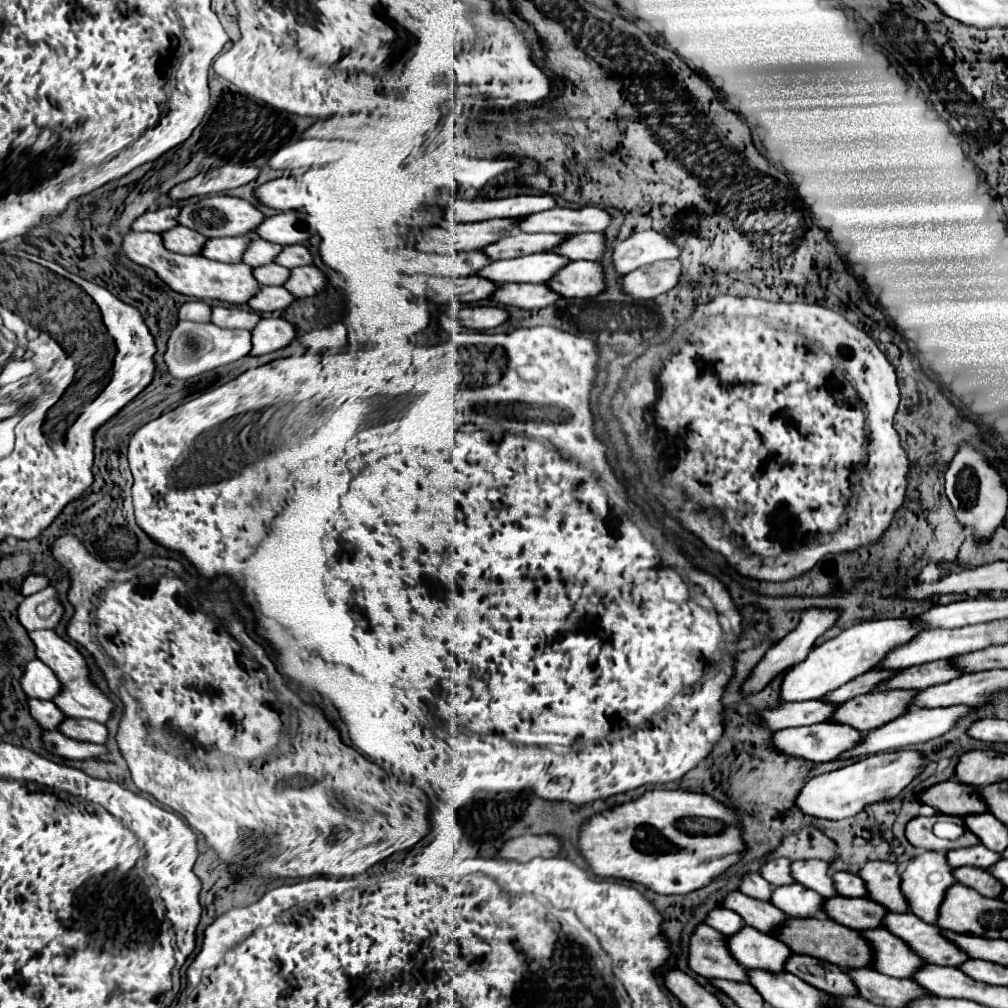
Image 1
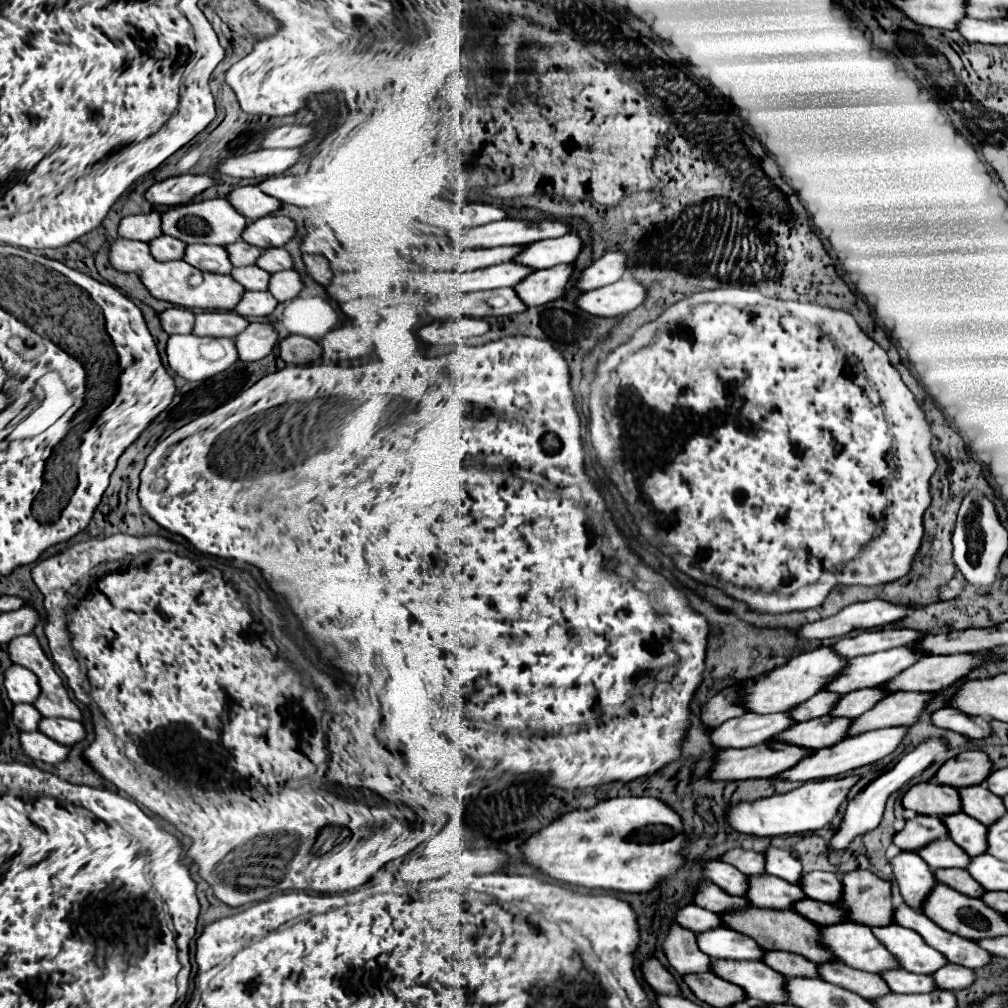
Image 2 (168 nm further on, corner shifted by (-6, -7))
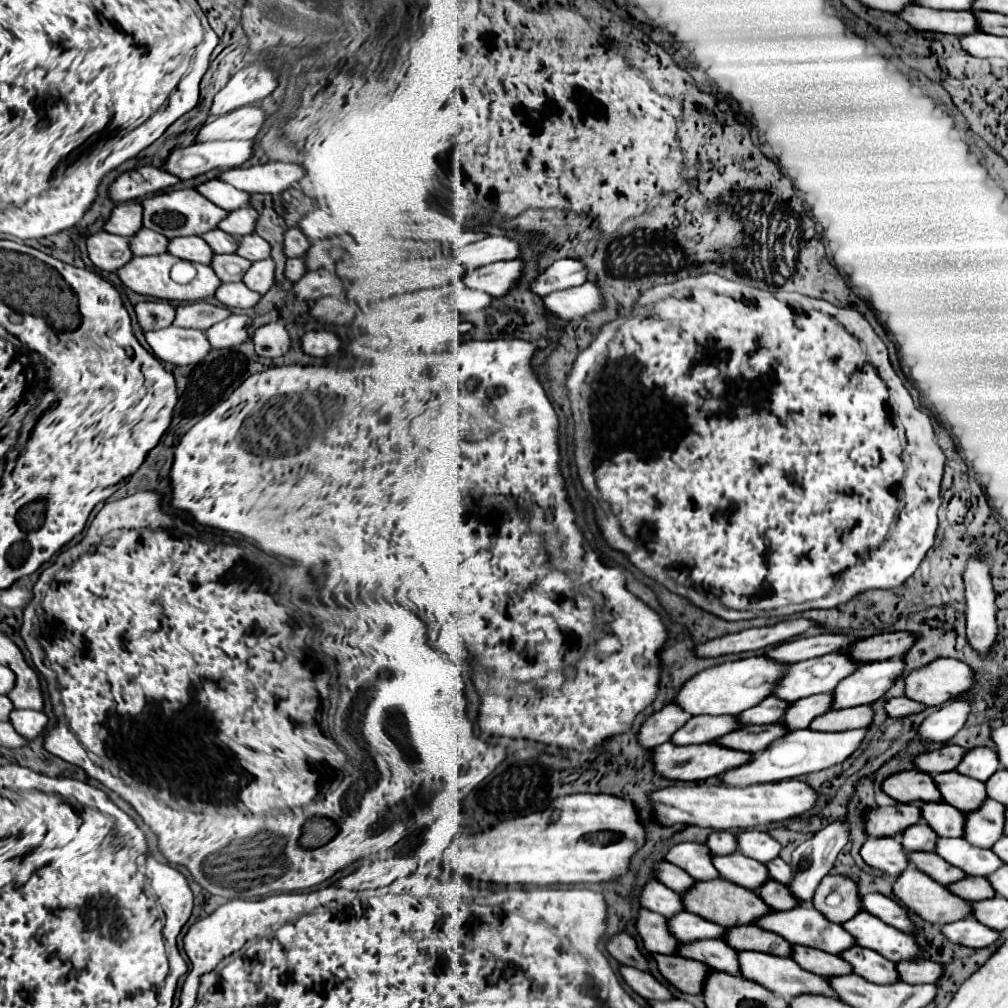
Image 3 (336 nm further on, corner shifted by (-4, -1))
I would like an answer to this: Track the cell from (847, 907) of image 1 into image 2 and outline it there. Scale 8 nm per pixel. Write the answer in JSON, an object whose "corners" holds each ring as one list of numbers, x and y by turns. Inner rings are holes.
{"corners":[[802,900,794,906,794,910,808,918,810,922,818,924,818,926,830,926,830,924,838,924,846,920,846,912,844,908,836,906,836,904,826,904,826,902,816,902,816,900]]}

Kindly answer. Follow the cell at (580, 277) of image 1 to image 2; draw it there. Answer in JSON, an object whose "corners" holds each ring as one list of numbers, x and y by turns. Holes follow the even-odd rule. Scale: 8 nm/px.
{"corners":[[558,264,548,270,534,270,514,292,526,306,542,306,550,300,564,296,564,288,570,282,572,268,568,264]]}

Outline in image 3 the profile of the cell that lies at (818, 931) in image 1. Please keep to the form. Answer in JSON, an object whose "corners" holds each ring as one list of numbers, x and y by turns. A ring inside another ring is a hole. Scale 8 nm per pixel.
{"corners":[[724,878,712,880,712,882,696,882,692,894,684,894,684,904,688,906,688,912,698,914,714,924,736,928,736,926,748,926,754,924,758,918,772,912,772,908,752,890,744,890,742,886,732,886,732,882,726,882]]}

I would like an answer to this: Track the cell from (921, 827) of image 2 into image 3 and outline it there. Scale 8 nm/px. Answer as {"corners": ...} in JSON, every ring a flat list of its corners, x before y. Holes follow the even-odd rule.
{"corners":[[896,804,888,808,872,808,866,812,866,832,870,836,898,836,906,828,922,820,922,810,918,804]]}

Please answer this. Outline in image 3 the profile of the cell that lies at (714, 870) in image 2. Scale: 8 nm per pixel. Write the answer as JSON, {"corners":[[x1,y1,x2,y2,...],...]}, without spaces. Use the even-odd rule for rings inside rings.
{"corners":[[692,842,676,844,666,854,666,860,680,866,680,868,684,868,696,880,706,882,706,880,720,878,720,872,714,868,712,854,710,854,706,844,692,844]]}

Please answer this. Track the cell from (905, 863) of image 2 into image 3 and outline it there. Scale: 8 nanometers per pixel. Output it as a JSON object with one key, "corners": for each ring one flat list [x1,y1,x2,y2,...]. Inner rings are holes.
{"corners":[[868,838,860,850,860,856,868,866,890,876,900,876,910,864,900,840,902,838]]}

